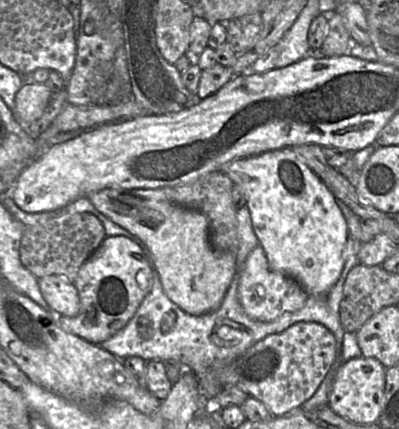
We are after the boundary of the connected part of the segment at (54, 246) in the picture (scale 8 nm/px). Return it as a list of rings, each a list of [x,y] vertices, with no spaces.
[[[49,211],[49,214],[47,219],[25,226],[20,247],[21,262],[37,278],[59,275],[73,283],[81,266],[107,236],[104,226],[91,213]]]

